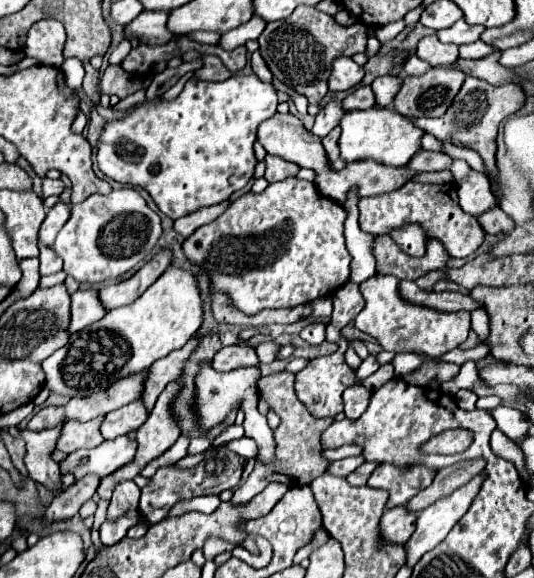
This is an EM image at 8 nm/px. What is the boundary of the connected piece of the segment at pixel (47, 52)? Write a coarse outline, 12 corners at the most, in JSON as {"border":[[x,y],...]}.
{"border":[[39,20],[27,32],[25,54],[47,66],[63,64],[65,30]]}

